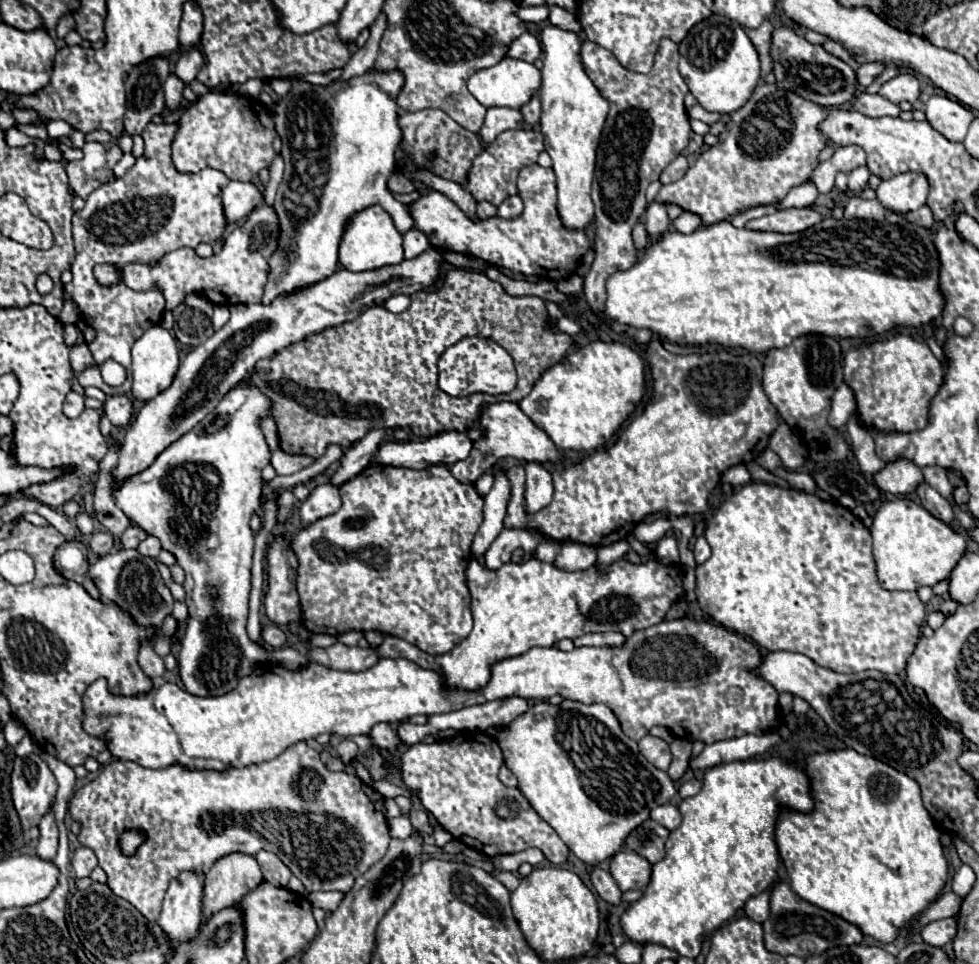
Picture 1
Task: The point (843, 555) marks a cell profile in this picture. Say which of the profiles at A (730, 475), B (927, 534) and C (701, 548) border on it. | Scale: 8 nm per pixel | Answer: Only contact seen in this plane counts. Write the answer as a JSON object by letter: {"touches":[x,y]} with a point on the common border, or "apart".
{"A":{"touches":[743,484]},"B":{"touches":[876,569]},"C":{"touches":[710,550]}}

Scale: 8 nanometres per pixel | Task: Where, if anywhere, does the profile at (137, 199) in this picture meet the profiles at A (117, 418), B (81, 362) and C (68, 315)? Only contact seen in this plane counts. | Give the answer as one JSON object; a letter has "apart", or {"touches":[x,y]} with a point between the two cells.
{"A":{"touches":[117,395]},"B":{"touches":[93,359]},"C":{"touches":[75,307]}}

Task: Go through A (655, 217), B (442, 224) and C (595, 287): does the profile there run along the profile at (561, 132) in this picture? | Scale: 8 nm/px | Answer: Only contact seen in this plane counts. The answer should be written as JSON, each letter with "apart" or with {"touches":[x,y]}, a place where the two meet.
{"A":"apart","B":{"touches":[556,206]},"C":{"touches":[601,130]}}

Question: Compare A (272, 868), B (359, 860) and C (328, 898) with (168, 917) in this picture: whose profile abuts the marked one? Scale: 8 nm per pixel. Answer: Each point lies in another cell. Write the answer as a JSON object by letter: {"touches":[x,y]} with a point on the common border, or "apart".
{"A":"apart","B":{"touches":[168,885]},"C":"apart"}

